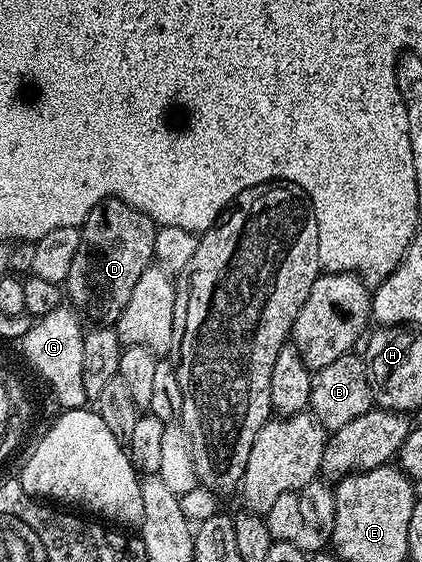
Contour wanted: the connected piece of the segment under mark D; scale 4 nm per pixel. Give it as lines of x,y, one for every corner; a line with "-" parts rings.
105,198
89,213
83,222
77,257
73,257
73,265
69,265
65,284
70,306
88,324
118,323
141,273
145,273
155,259
156,230
157,224
148,215
120,199

